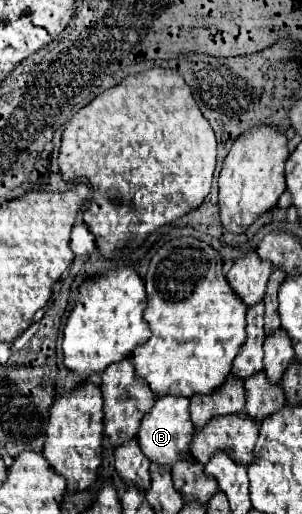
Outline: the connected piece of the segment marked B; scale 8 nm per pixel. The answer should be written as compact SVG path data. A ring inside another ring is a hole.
M156 396L152 410L140 422L140 432L138 432L140 448L150 460L170 468L180 458L180 454L190 450L194 426L190 420L188 406L190 406L190 400L186 396Z

